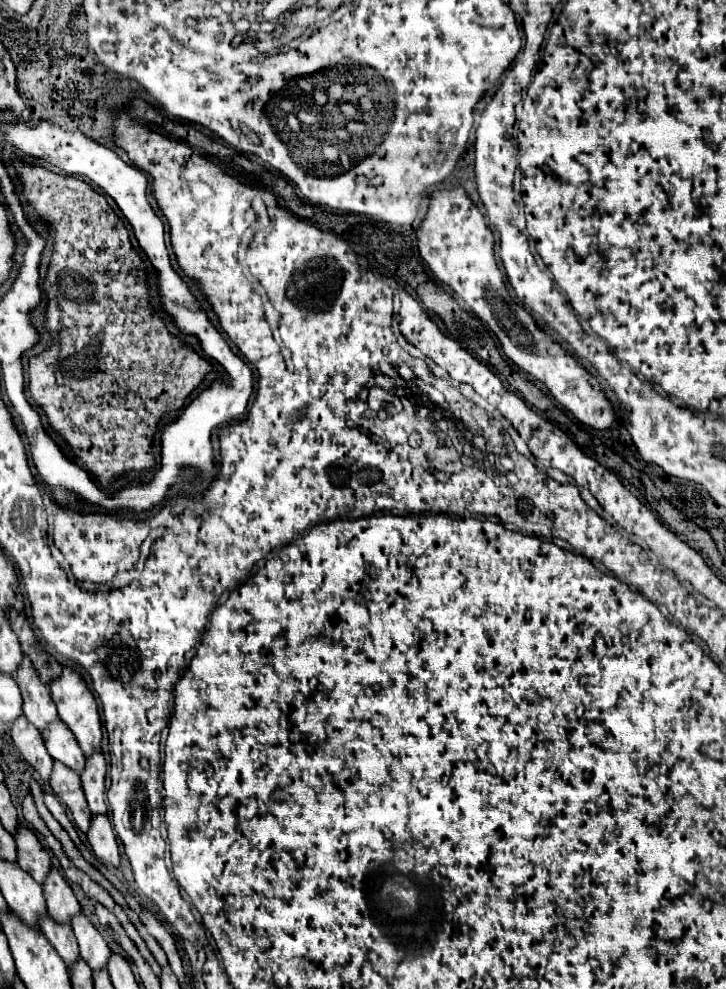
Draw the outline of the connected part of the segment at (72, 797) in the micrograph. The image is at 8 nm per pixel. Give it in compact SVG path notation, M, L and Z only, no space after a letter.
M54 762L50 786L52 786L54 794L72 810L74 824L82 832L88 832L90 810L88 810L88 802L84 798L84 790L80 784L80 774L76 770L64 766L62 762Z

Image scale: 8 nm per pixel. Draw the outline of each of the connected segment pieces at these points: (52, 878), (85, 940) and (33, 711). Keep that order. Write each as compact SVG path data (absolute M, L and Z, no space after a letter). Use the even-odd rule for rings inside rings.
M50 868L50 874L46 876L46 880L42 882L42 890L44 890L44 900L48 906L48 912L52 918L60 920L60 922L68 922L68 918L72 918L72 914L76 914L76 910L80 910L80 904L70 888L70 884L64 880L64 876L60 874L58 868Z
M80 912L72 918L72 930L76 934L78 946L80 946L80 956L88 962L92 970L100 970L108 962L110 948L106 940L100 936L100 932L94 928L94 924Z
M26 656L16 670L16 682L18 682L18 686L22 690L22 698L24 698L24 706L22 706L24 716L38 730L44 730L48 726L48 722L52 722L58 716L58 712L56 712L56 704L52 702L48 686L40 680L40 676L36 674L36 668L32 666L30 658L26 658Z

